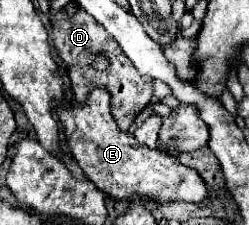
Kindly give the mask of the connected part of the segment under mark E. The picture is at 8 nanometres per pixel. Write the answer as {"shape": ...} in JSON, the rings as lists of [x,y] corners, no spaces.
{"shape":[[[95,89],[87,97],[85,105],[59,107],[57,115],[63,123],[65,139],[75,161],[95,183],[95,187],[109,197],[117,201],[139,197],[161,205],[173,201],[203,203],[211,197],[209,187],[195,169],[181,165],[175,157],[169,157],[163,151],[153,151],[145,145],[139,145],[131,133],[117,129],[109,107],[109,93],[105,89]]]}

